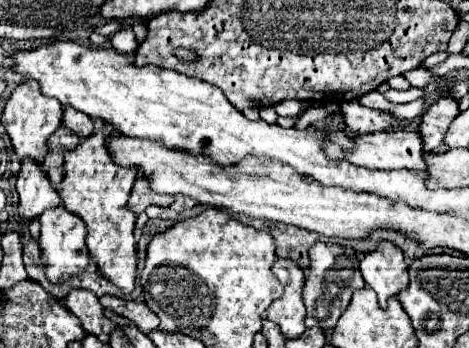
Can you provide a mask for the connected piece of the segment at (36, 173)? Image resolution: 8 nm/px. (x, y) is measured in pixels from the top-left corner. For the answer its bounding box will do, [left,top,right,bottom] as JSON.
[16,161,60,219]

